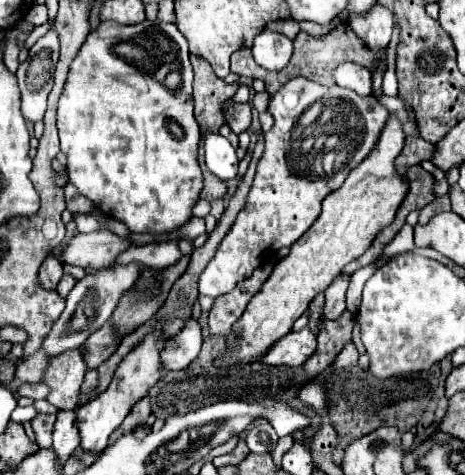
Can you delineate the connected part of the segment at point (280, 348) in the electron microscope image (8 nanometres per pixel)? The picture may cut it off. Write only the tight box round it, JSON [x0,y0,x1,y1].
[259,328,315,366]

